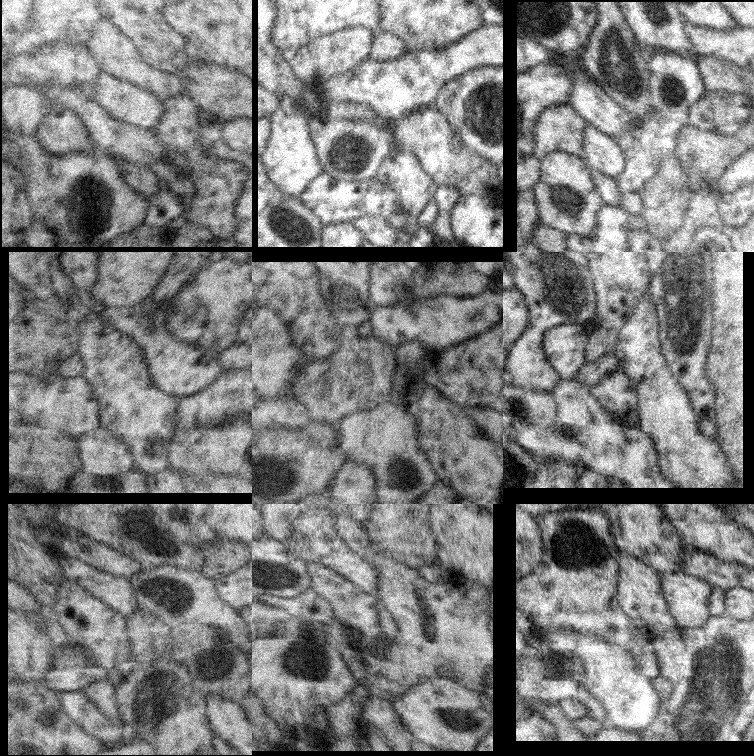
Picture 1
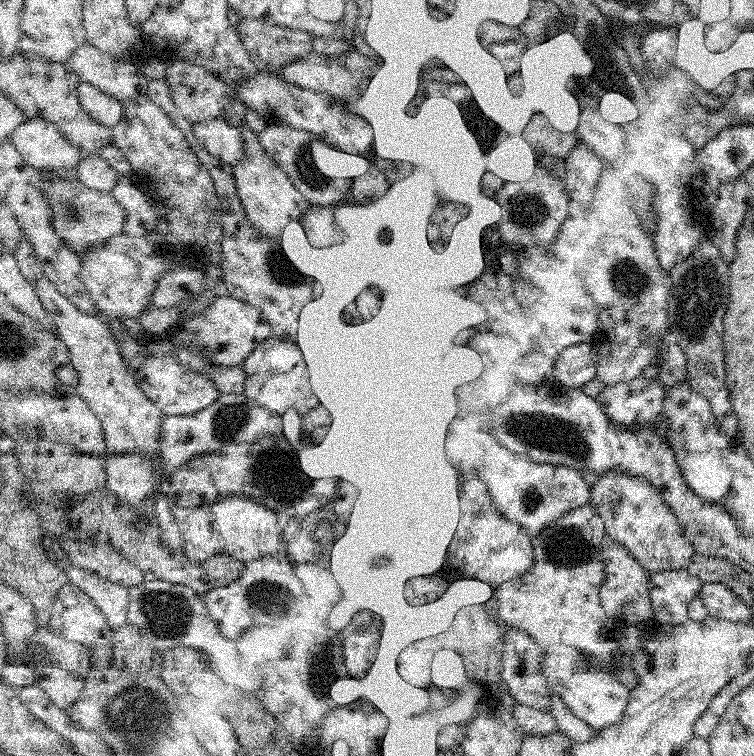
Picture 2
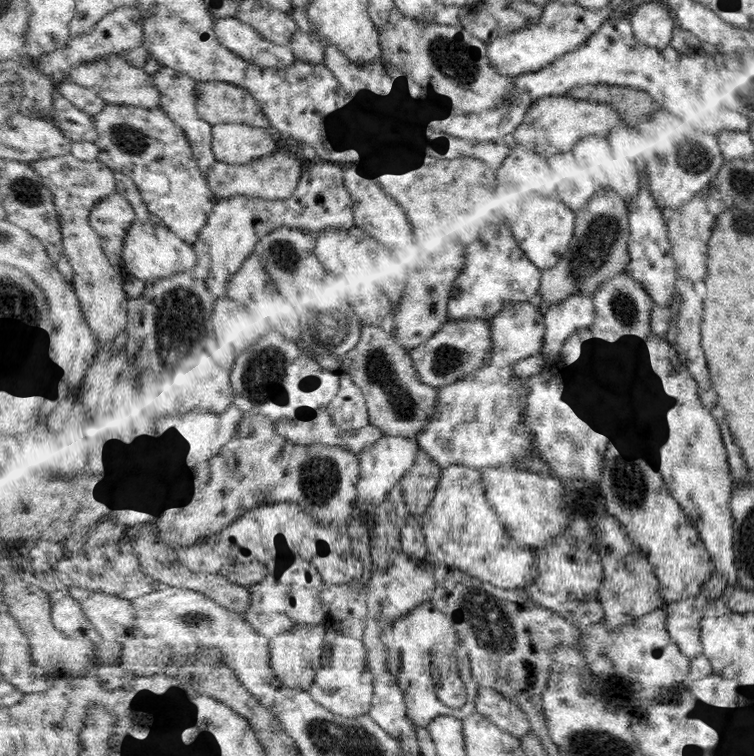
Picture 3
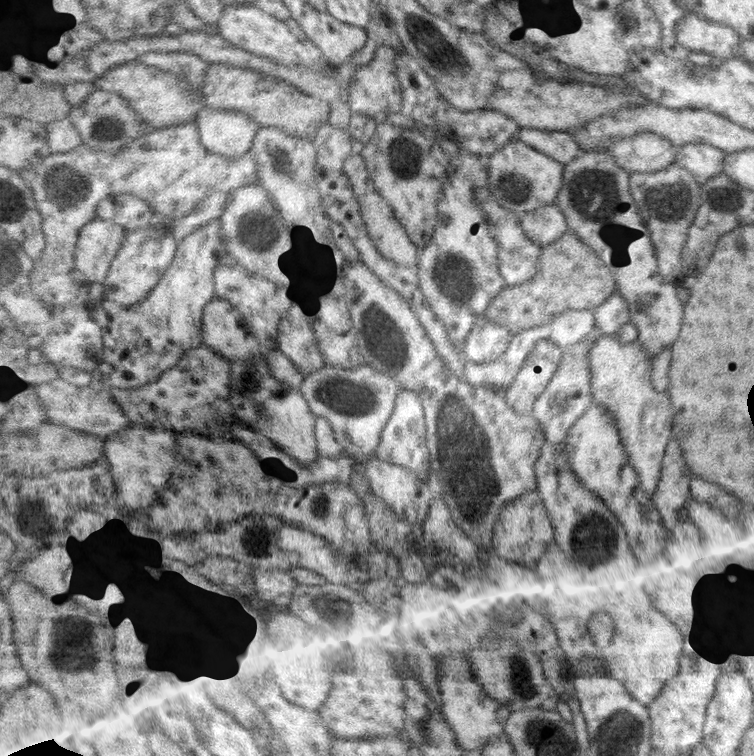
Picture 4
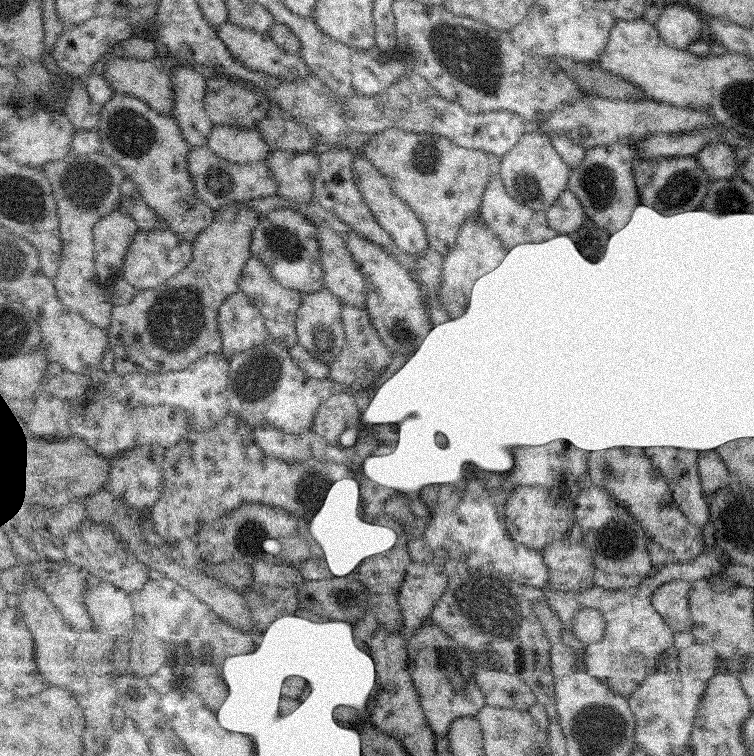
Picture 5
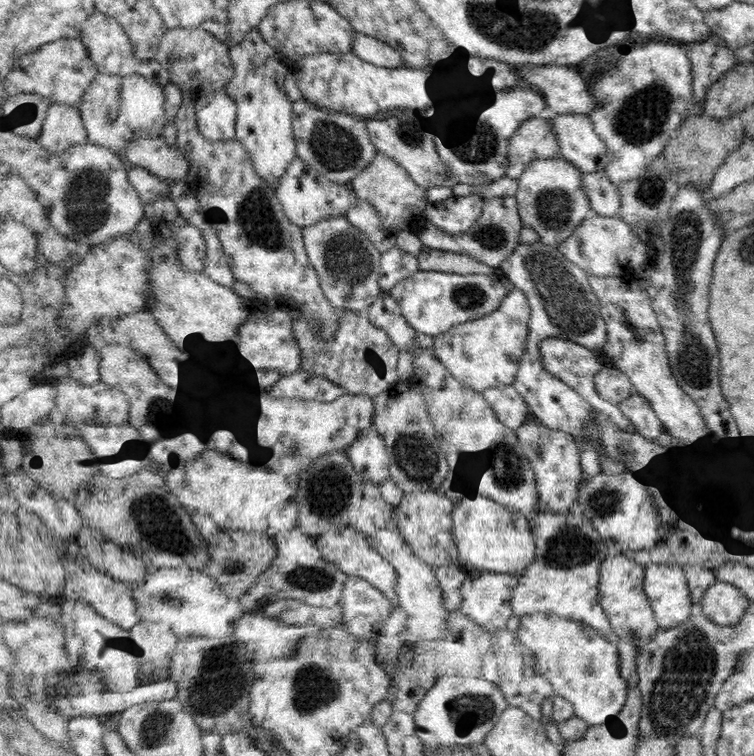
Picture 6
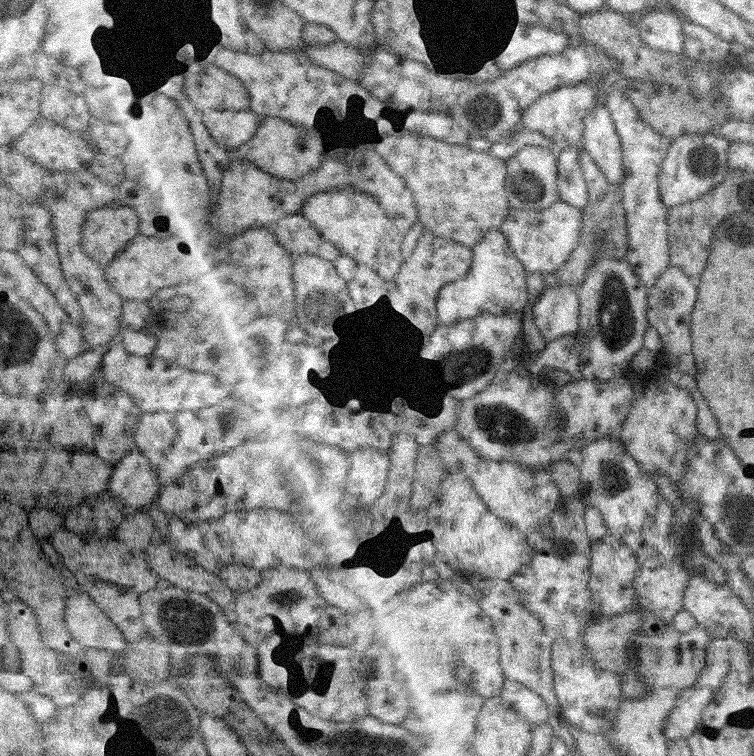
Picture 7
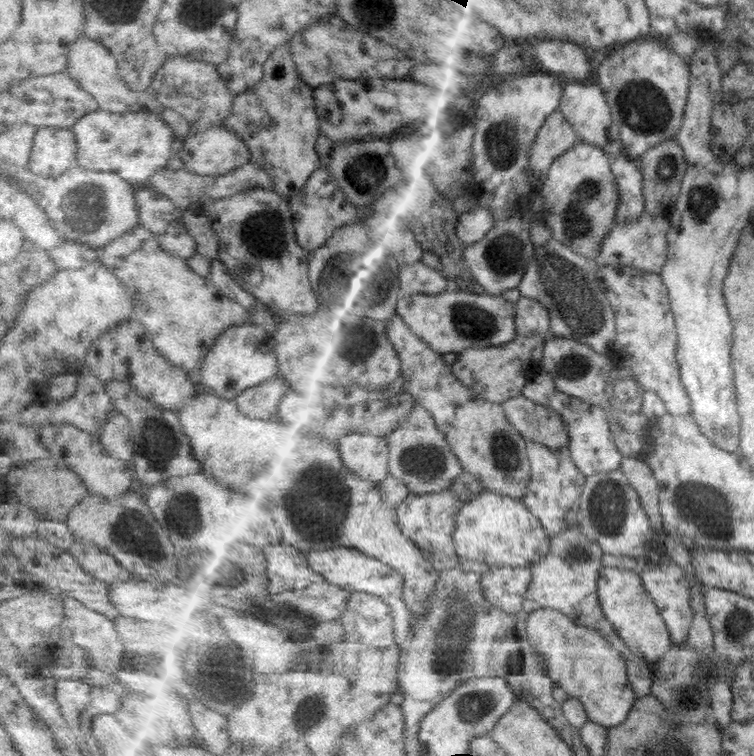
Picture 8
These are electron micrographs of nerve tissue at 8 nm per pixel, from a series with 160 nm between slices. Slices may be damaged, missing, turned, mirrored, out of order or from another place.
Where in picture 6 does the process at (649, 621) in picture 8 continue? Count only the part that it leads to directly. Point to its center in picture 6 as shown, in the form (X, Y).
(622, 586)

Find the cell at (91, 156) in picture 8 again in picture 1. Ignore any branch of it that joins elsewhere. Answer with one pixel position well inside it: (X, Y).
(137, 106)

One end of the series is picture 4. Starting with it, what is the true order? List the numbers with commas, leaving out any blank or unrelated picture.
4, 5, 3, 7, 2, 1, 6, 8

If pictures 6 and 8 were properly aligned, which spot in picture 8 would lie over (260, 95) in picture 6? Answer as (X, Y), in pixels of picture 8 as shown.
(274, 128)

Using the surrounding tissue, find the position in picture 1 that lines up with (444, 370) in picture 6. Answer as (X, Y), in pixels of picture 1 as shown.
(444, 390)

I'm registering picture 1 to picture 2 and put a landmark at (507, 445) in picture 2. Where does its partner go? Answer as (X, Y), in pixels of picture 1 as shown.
(495, 450)

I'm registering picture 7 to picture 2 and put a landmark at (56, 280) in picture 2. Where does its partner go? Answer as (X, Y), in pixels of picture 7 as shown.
(74, 280)

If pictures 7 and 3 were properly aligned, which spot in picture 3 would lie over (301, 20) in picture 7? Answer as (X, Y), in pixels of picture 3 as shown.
(310, 32)

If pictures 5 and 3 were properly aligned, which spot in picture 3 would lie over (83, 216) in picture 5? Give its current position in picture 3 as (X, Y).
(83, 204)

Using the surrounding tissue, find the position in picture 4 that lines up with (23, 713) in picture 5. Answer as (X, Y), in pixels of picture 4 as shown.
(5, 697)

